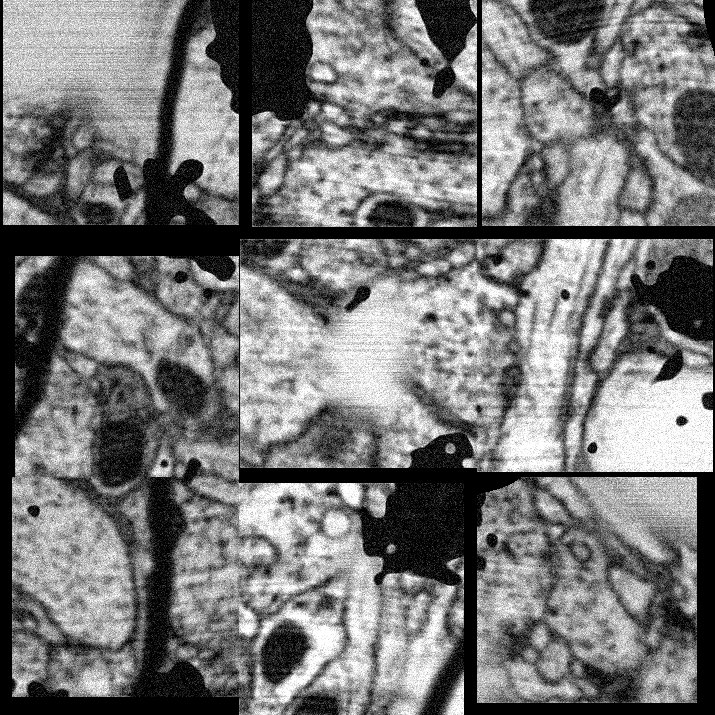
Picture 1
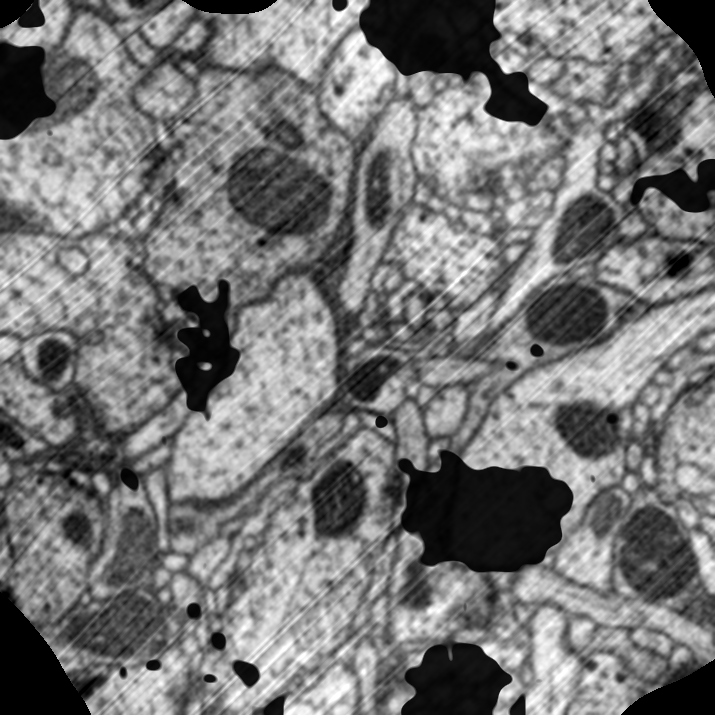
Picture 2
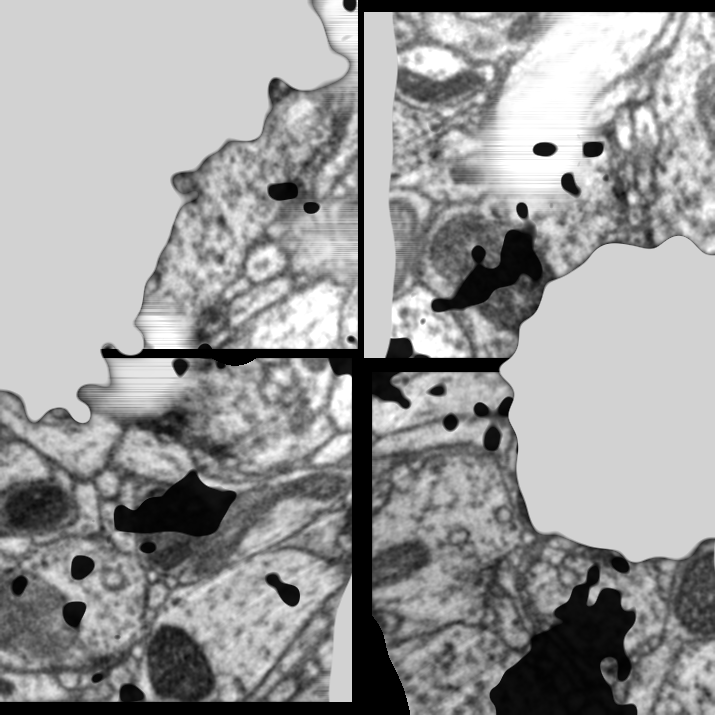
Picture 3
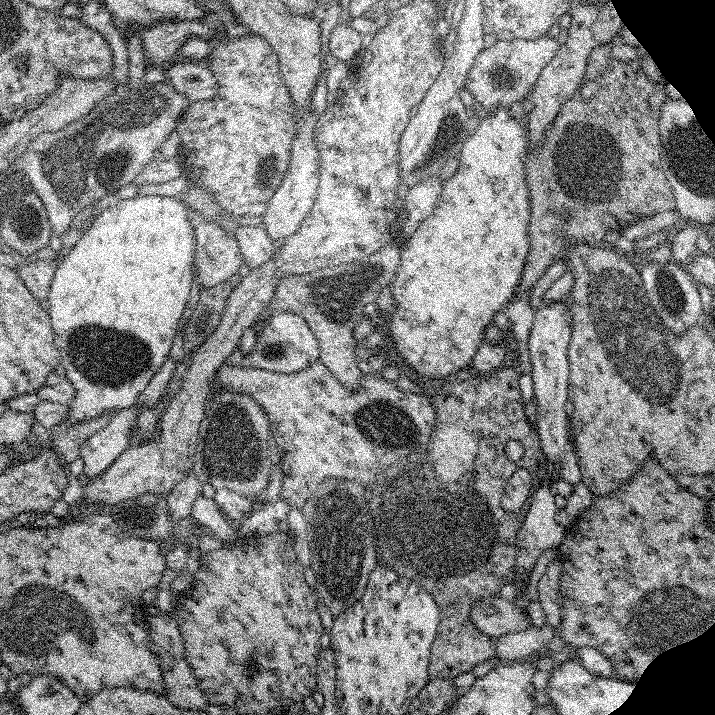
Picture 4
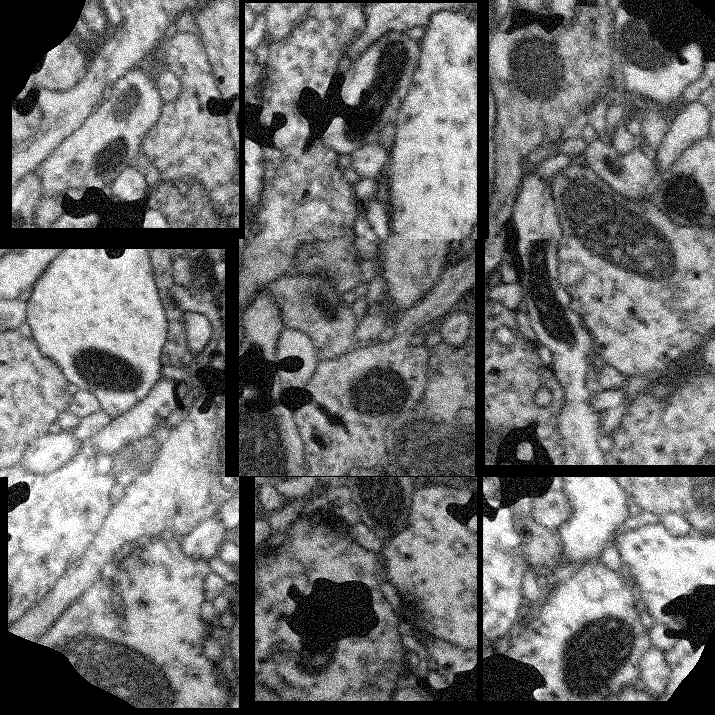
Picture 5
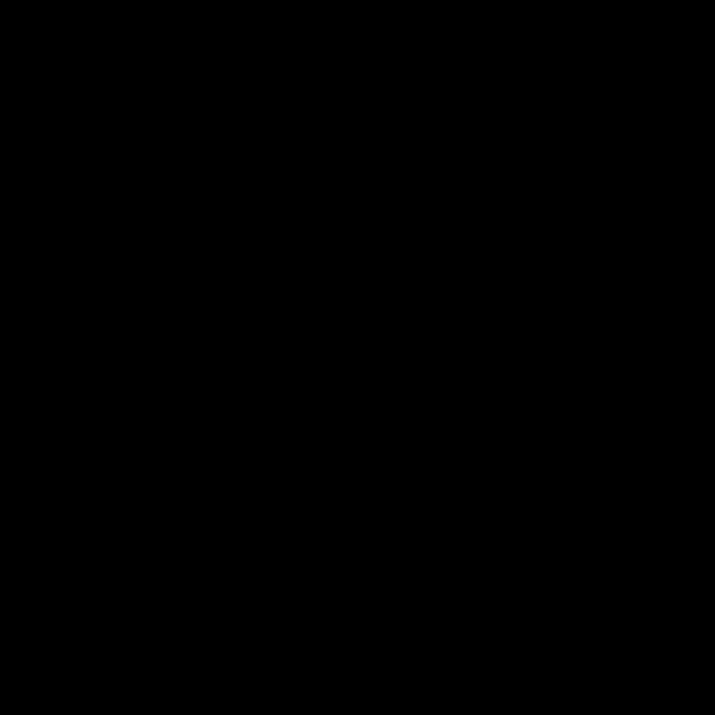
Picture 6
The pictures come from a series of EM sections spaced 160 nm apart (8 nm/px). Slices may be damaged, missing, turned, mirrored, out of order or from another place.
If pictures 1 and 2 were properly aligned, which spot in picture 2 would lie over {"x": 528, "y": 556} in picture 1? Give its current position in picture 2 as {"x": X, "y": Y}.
{"x": 601, "y": 29}

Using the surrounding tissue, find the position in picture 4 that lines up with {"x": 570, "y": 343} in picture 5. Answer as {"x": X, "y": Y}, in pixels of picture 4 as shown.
{"x": 555, "y": 447}

